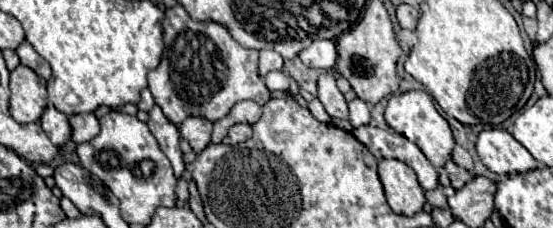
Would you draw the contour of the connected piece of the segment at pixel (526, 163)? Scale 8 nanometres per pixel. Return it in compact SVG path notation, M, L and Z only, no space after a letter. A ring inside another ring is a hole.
M487 129L477 137L477 153L483 165L499 175L525 173L537 167L535 159L519 147L519 141L505 129Z

